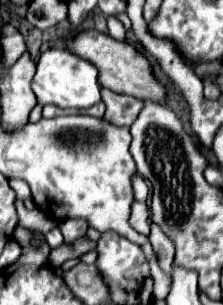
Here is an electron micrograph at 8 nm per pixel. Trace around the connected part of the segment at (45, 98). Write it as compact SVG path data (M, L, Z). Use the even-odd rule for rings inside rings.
M46 50L42 52L36 74L32 80L32 90L38 98L38 104L54 104L60 108L90 108L98 104L100 98L100 80L94 64L88 64L84 58L68 52L68 50Z

